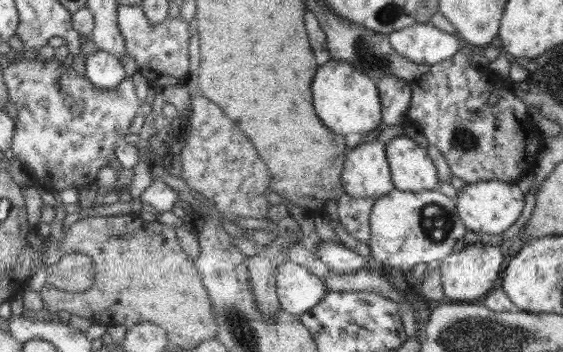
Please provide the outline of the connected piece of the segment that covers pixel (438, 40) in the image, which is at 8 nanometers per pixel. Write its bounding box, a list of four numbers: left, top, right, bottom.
[388,23,461,64]

